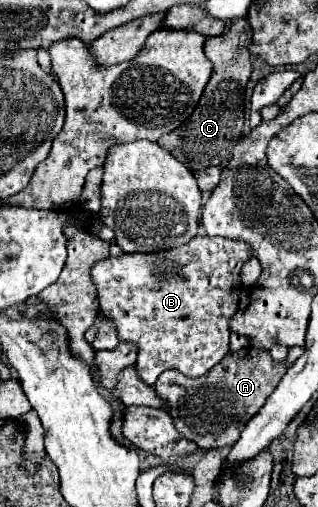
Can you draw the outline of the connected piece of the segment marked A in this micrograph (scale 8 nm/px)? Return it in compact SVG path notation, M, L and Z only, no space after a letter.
M292 346L284 362L274 362L266 350L242 348L240 352L228 352L212 370L208 370L208 374L200 378L188 378L184 374L176 374L176 370L166 370L156 380L154 388L162 400L170 402L170 416L184 438L196 442L202 450L232 446L240 438L248 418L264 406L288 366L292 366L302 352L302 346Z

